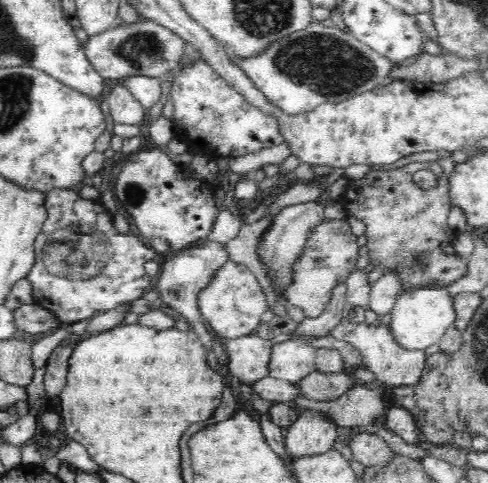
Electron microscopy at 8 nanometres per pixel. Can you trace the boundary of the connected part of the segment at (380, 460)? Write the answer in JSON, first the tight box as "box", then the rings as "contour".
{"box":[348,432,394,464],"contour":[[[356,432],[351,434],[348,448],[352,456],[360,464],[384,464],[394,453],[391,452],[388,444],[376,434],[370,432]]]}

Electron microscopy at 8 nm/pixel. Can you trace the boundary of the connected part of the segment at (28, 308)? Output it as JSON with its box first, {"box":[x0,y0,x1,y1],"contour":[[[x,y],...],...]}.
{"box":[12,304,59,335],"contour":[[[20,304],[12,310],[12,320],[16,330],[24,330],[33,335],[41,335],[48,329],[56,329],[59,321],[50,310],[36,304]]]}

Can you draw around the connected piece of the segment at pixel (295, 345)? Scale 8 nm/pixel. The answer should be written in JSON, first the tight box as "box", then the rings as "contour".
{"box":[268,340,315,384],"contour":[[[300,340],[273,343],[268,363],[268,375],[294,384],[315,368],[312,345]]]}

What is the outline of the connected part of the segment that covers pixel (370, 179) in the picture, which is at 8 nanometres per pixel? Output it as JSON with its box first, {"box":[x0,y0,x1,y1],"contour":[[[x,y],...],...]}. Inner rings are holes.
{"box":[340,162,467,288],"contour":[[[412,162],[400,168],[387,168],[387,170],[370,169],[365,176],[348,181],[344,194],[340,197],[340,203],[345,207],[348,215],[365,222],[365,236],[369,256],[375,264],[381,267],[398,267],[400,279],[404,288],[422,287],[430,284],[442,284],[448,286],[465,269],[467,259],[458,258],[454,255],[444,254],[442,248],[448,246],[455,230],[447,224],[447,216],[451,207],[447,199],[447,175],[437,162]],[[420,169],[432,170],[437,176],[437,184],[430,189],[420,189],[414,181],[412,174]]]}

